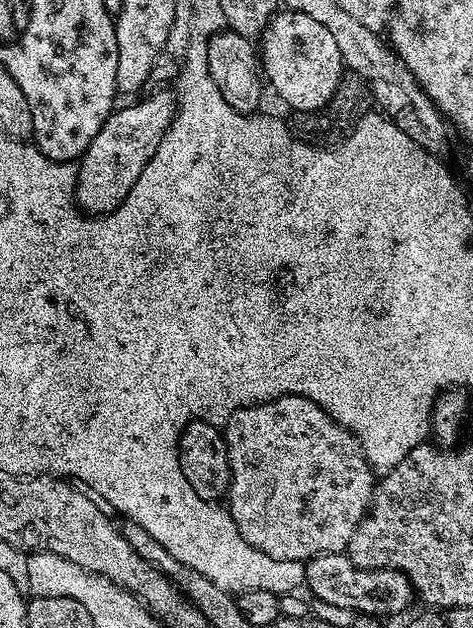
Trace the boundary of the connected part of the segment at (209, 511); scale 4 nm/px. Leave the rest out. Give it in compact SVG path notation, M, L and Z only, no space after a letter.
M200 496L191 507L189 518L184 518L181 525L181 554L175 556L177 562L205 574L209 582L221 586L221 590L238 594L245 590L269 590L279 597L286 597L286 592L295 592L304 587L307 570L302 560L278 560L261 554L257 546L249 546L237 530L230 511L222 503L206 500Z

